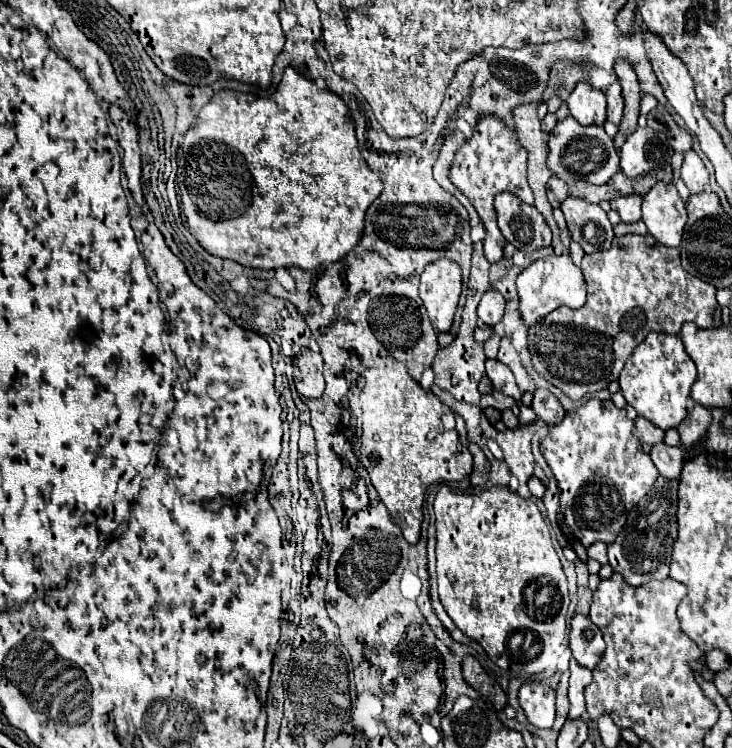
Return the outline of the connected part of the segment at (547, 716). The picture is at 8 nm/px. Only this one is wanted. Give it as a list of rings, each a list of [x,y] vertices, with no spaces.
[[[522,684],[520,706],[526,712],[526,718],[536,728],[552,728],[554,724],[554,698],[556,692],[544,684]]]

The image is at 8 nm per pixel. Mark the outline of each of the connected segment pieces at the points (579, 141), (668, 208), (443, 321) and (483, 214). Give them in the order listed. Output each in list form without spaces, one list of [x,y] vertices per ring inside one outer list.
[[[572,116],[560,120],[556,128],[550,132],[548,138],[548,166],[550,170],[564,180],[566,184],[574,182],[590,182],[590,184],[604,184],[612,174],[620,170],[618,166],[618,152],[612,144],[612,138],[604,132],[602,126],[582,126]]]
[[[658,182],[642,202],[642,220],[648,232],[668,248],[678,248],[686,224],[686,208],[674,184]]]
[[[448,258],[426,266],[420,280],[420,298],[438,332],[448,332],[460,298],[460,266]]]
[[[484,116],[474,126],[472,138],[464,142],[464,146],[456,152],[452,166],[450,166],[450,182],[470,200],[470,204],[476,208],[484,228],[484,256],[490,264],[498,262],[502,258],[504,250],[504,236],[500,234],[498,222],[496,222],[496,210],[494,210],[494,196],[498,192],[509,191],[527,204],[534,204],[533,192],[526,182],[526,150],[516,142],[516,132],[506,126],[504,120],[496,116]]]

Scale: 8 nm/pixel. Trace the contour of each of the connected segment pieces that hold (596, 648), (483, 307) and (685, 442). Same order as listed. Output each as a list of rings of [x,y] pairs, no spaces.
[[[576,614],[572,618],[572,628],[568,634],[568,646],[572,650],[574,660],[580,666],[592,670],[600,662],[606,644],[604,644],[602,632],[596,628],[596,624],[592,624],[592,620],[588,616]]]
[[[488,290],[484,292],[480,304],[478,304],[478,318],[488,324],[488,326],[494,326],[496,322],[502,320],[504,316],[504,296],[498,292],[498,290]]]
[[[692,402],[690,404],[690,410],[688,410],[688,416],[684,418],[684,422],[678,426],[678,432],[680,432],[680,438],[682,438],[682,446],[692,446],[696,444],[708,430],[712,422],[712,414],[708,408]]]

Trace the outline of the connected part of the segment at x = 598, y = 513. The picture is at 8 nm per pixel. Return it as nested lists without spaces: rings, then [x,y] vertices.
[[[592,398],[578,410],[566,412],[566,418],[552,426],[540,442],[540,452],[558,482],[564,524],[584,548],[594,542],[612,544],[628,512],[650,492],[658,478],[654,462],[642,450],[632,430],[634,422],[626,416],[624,408],[616,408],[610,400]]]

